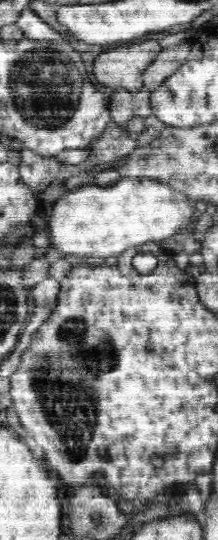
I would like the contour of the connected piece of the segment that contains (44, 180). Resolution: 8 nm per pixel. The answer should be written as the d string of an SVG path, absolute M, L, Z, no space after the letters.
M23 148L21 150L21 162L18 165L22 181L35 193L43 192L50 183L52 175L46 167L47 157Z

